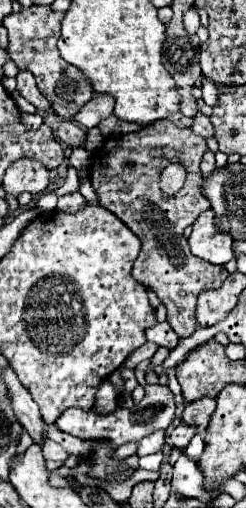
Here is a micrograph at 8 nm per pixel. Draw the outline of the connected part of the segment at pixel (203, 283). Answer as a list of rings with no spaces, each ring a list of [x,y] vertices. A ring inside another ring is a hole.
[[[170,123],[170,129],[166,129],[166,133],[168,131],[170,131],[170,141],[154,141],[154,143],[146,143],[146,145],[140,141],[140,133],[128,133],[128,135],[104,141],[104,147],[94,153],[92,167],[90,167],[90,181],[92,181],[92,185],[94,185],[96,193],[98,193],[100,205],[106,207],[108,211],[112,211],[142,241],[140,255],[136,257],[134,267],[132,267],[132,277],[138,283],[142,283],[146,289],[150,289],[150,291],[154,291],[158,295],[158,299],[162,301],[162,305],[168,311],[166,321],[176,331],[176,335],[178,337],[190,337],[196,331],[196,315],[194,315],[194,311],[196,311],[198,295],[202,291],[208,291],[208,289],[218,289],[226,281],[228,271],[224,267],[220,267],[220,265],[206,265],[206,261],[198,261],[198,257],[194,257],[190,253],[188,241],[182,237],[184,229],[188,225],[192,225],[202,211],[210,209],[210,201],[202,193],[202,173],[200,173],[202,155],[208,151],[206,139],[194,135],[192,129],[180,129],[180,127],[172,125],[172,123]],[[170,163],[184,165],[186,171],[188,171],[188,177],[186,177],[184,187],[178,193],[164,195],[160,191],[158,181],[160,181],[160,173]]]

